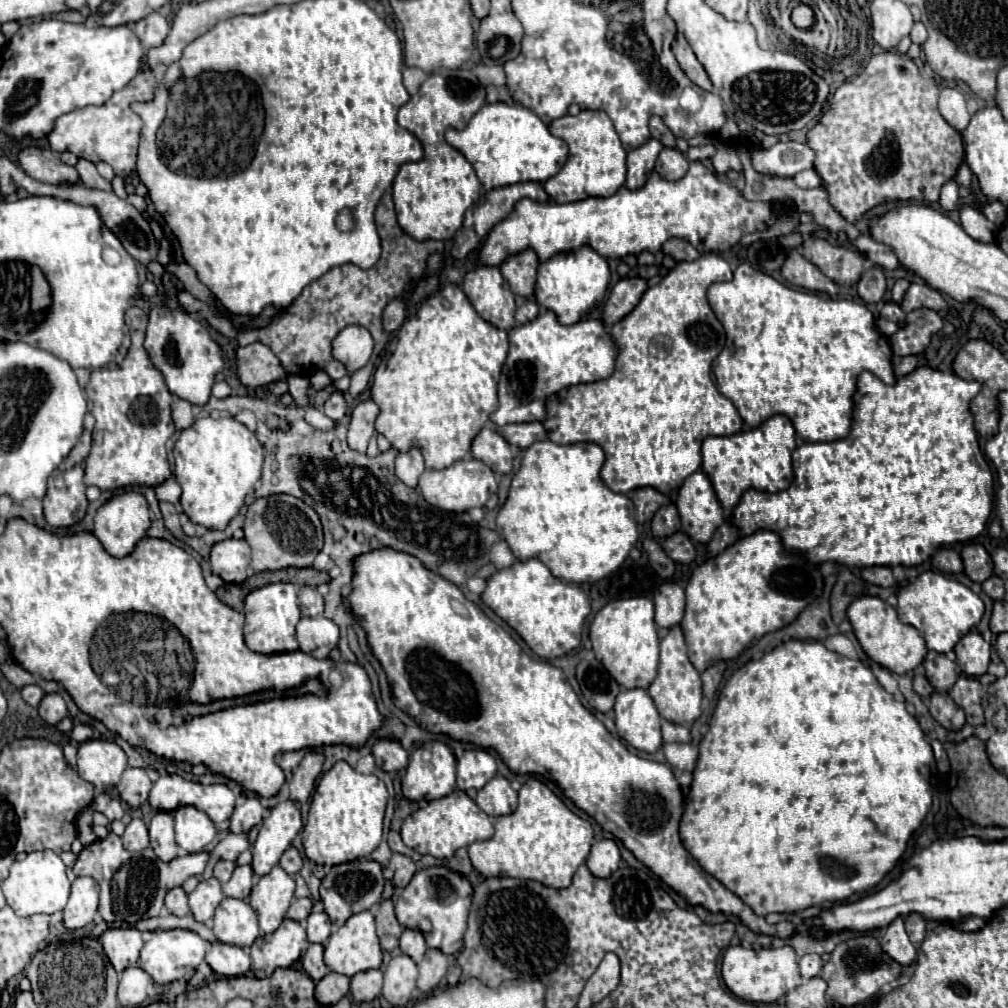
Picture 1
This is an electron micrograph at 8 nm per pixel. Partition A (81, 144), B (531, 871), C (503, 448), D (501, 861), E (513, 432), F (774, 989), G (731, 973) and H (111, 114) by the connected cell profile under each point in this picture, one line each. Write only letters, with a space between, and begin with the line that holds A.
A H
B D
C
E
F G

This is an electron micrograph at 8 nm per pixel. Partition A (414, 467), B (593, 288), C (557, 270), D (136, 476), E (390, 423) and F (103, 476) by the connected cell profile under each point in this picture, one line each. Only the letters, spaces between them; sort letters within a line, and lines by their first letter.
A
B C
D F
E

